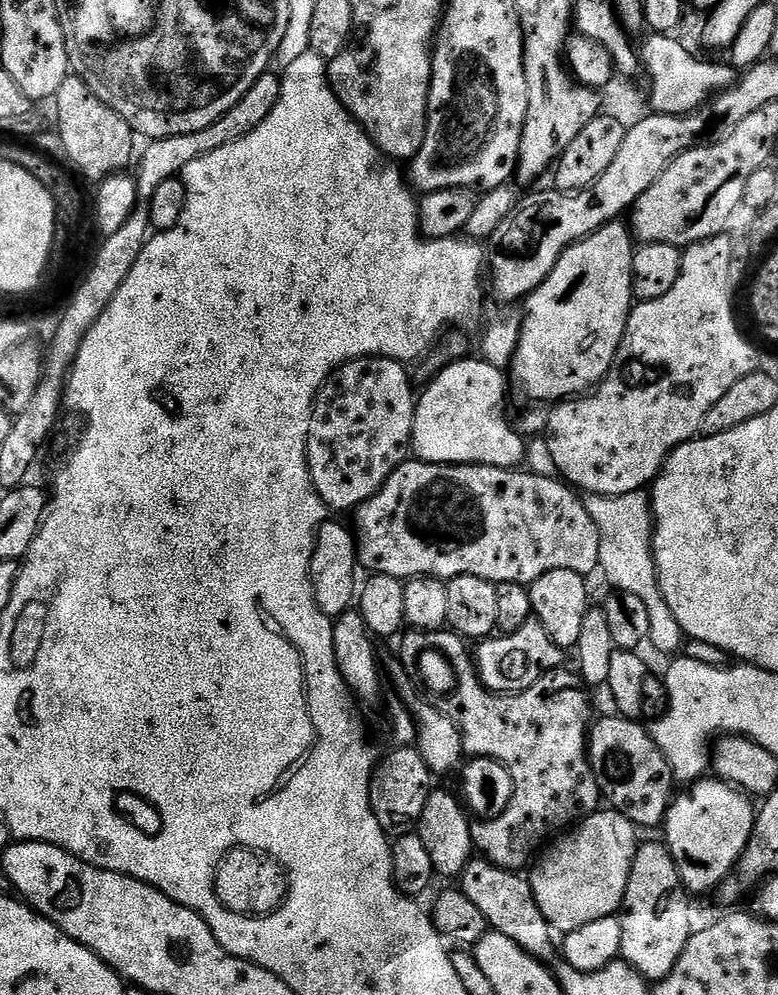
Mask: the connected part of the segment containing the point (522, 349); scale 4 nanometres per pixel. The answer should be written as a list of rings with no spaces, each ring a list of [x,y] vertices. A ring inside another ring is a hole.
[[[613,222],[602,226],[594,234],[587,236],[586,239],[579,240],[577,244],[571,244],[562,254],[562,258],[558,258],[558,266],[554,266],[554,270],[550,270],[546,282],[542,282],[542,286],[534,289],[523,301],[522,307],[524,307],[524,312],[522,311],[520,322],[520,337],[518,338],[516,353],[513,354],[510,365],[510,380],[520,380],[520,384],[524,384],[524,388],[520,388],[515,393],[520,400],[528,400],[524,402],[559,402],[565,398],[575,398],[581,394],[591,392],[604,379],[604,375],[610,370],[610,366],[614,362],[616,351],[622,342],[622,334],[626,334],[626,322],[630,318],[634,307],[634,297],[632,294],[633,251],[634,237],[627,223]]]

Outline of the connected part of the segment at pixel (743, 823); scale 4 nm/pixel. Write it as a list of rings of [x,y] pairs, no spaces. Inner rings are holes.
[[[701,778],[685,788],[688,789],[673,799],[664,815],[662,840],[668,845],[668,853],[674,858],[678,874],[689,893],[712,894],[739,864],[756,825],[757,809],[739,788],[722,780]]]

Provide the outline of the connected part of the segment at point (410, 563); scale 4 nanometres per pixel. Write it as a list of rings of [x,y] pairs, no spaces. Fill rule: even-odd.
[[[409,458],[404,461],[402,466],[398,466],[398,470],[394,470],[394,474],[390,474],[390,478],[382,486],[382,490],[378,490],[378,494],[374,494],[374,498],[370,498],[366,503],[361,504],[355,509],[354,517],[356,516],[356,526],[354,525],[354,543],[356,551],[356,559],[361,569],[369,568],[369,573],[378,576],[396,576],[398,579],[407,581],[413,576],[434,576],[445,582],[452,580],[455,576],[477,576],[483,580],[490,580],[493,584],[499,586],[502,584],[522,584],[530,586],[538,578],[542,578],[542,574],[553,572],[554,570],[570,570],[574,574],[585,578],[591,577],[591,572],[594,573],[600,566],[600,539],[598,538],[598,526],[594,526],[594,518],[590,518],[588,513],[587,503],[567,483],[561,482],[559,479],[550,476],[536,476],[527,470],[513,470],[511,468],[491,468],[485,464],[442,464],[439,462],[429,462],[423,458]]]

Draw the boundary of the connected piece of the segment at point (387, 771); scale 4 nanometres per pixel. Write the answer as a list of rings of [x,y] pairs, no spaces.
[[[400,746],[377,763],[372,773],[370,800],[378,824],[391,839],[405,836],[419,827],[426,799],[433,789],[433,773],[414,746]]]

